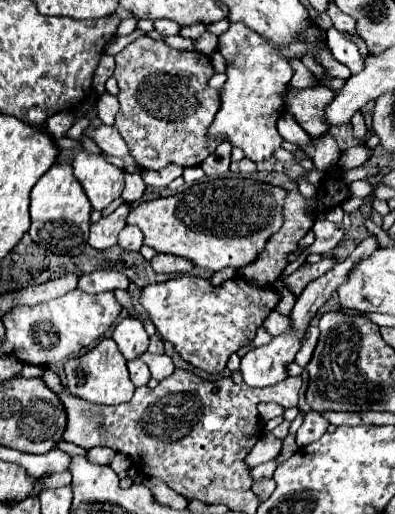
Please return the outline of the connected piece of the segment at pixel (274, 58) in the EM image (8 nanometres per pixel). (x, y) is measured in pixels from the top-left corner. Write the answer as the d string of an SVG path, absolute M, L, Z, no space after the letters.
M232 22L230 28L218 40L220 40L218 50L228 62L226 70L228 80L222 88L222 108L210 126L210 134L212 136L224 134L226 140L232 142L232 146L242 148L252 162L262 162L270 158L272 152L282 144L282 138L276 130L276 120L284 110L282 92L288 88L288 82L294 74L290 66L292 58L302 58L304 54L312 54L314 60L324 68L324 76L330 80L332 78L348 80L352 76L344 64L332 58L324 40L318 46L296 40L290 46L282 46L280 50L272 42L252 32L244 22Z

